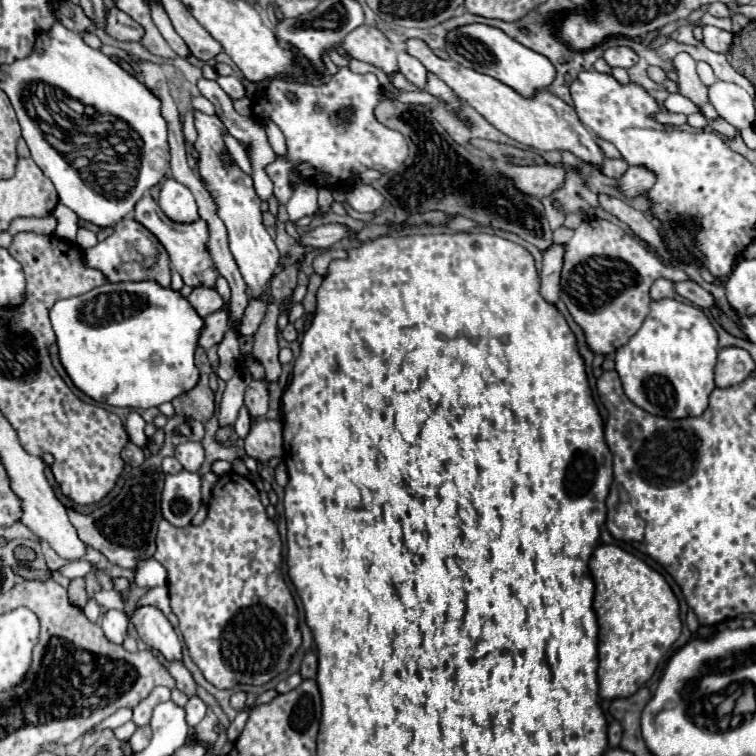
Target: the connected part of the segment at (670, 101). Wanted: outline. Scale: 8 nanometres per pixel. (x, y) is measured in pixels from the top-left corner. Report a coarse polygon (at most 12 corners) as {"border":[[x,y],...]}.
{"border":[[671,94],[663,102],[667,112],[699,112],[683,94]]}

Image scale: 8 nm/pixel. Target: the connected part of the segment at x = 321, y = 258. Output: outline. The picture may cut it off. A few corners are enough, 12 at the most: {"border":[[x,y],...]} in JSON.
{"border":[[325,252],[313,260],[317,274],[327,276],[333,260],[345,258],[347,252]]}

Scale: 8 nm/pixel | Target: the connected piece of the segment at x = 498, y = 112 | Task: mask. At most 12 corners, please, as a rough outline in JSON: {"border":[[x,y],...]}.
{"border":[[405,42],[429,72],[509,138],[569,150],[599,166],[603,152],[577,112]]}

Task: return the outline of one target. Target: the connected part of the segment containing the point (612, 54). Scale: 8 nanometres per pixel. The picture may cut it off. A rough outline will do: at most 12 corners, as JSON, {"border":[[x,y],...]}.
{"border":[[607,48],[603,60],[611,68],[631,68],[637,54],[631,48]]}

